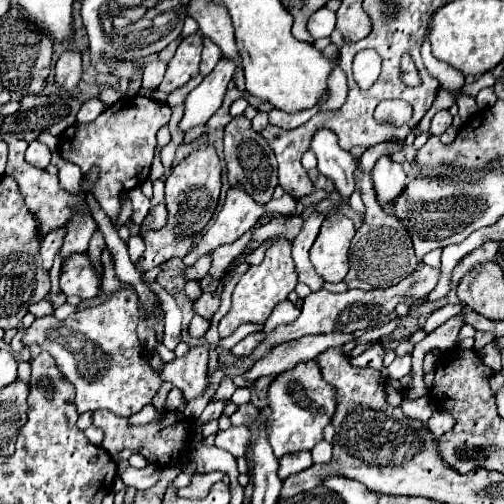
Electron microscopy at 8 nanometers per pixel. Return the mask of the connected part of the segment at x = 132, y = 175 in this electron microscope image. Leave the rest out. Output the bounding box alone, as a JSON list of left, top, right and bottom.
[59,97,169,223]

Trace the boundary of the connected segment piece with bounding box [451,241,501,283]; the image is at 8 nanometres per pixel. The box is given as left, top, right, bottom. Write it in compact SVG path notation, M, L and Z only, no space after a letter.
M487 241L487 243L483 243L481 247L477 247L475 251L467 253L467 255L455 265L453 275L451 275L451 283L459 283L459 281L463 279L463 275L469 273L475 265L481 265L481 263L491 261L491 259L497 255L499 245L501 245L501 241Z

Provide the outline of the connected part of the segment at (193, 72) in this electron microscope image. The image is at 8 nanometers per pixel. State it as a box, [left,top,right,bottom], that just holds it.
[159,33,203,93]

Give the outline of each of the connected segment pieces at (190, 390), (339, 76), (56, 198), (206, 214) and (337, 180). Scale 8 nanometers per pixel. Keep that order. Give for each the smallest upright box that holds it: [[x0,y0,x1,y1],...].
[[159,349,207,401],[321,63,347,111],[5,137,89,237],[135,143,221,271],[311,129,355,199]]

